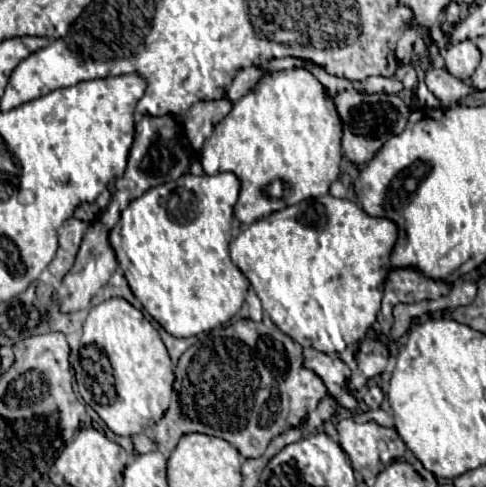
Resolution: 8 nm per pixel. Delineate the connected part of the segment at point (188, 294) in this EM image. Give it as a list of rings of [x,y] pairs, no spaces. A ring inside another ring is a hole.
[[[185,173],[183,177],[179,177],[175,181],[169,181],[167,185],[157,185],[155,189],[149,189],[147,193],[143,193],[143,197],[131,201],[129,206],[121,213],[119,225],[109,235],[111,247],[115,249],[115,255],[117,255],[119,265],[121,265],[121,269],[123,269],[127,281],[129,281],[129,287],[131,287],[133,295],[143,303],[145,311],[173,337],[193,337],[193,335],[199,335],[201,331],[211,331],[211,329],[227,323],[241,309],[241,305],[245,301],[245,295],[247,295],[247,289],[249,289],[249,281],[229,257],[233,205],[237,201],[237,195],[239,195],[239,179],[233,173],[217,173],[217,175],[203,175],[203,177],[195,177],[191,173]]]

